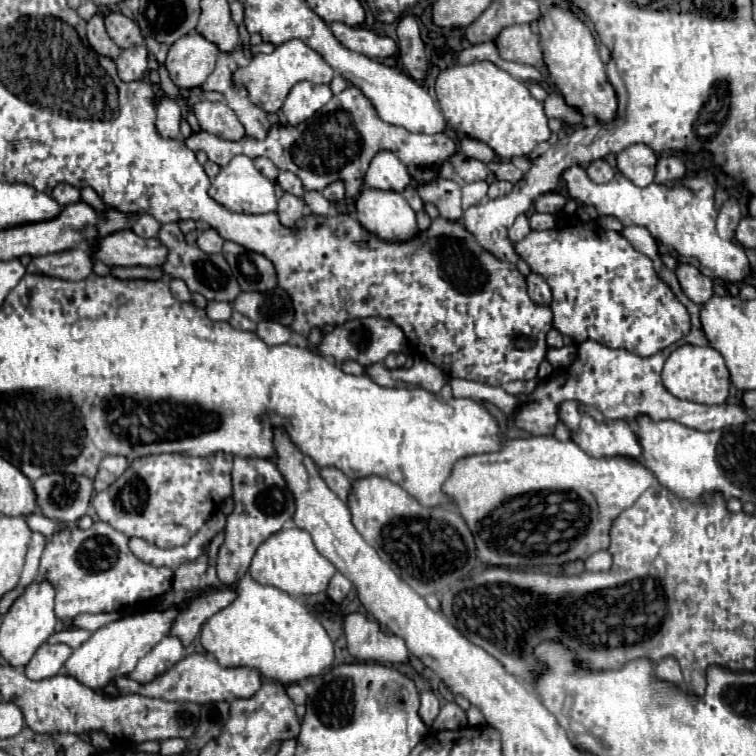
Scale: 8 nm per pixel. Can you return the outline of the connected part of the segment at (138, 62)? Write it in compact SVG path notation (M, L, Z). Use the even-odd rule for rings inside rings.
M143 44L125 48L117 60L117 70L123 82L141 80L147 72L147 48Z

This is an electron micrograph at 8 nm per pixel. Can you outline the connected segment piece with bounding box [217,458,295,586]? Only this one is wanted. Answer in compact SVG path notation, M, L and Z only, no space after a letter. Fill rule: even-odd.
M235 458L233 502L235 502L235 508L227 516L225 542L223 542L223 546L219 550L219 558L217 558L217 576L223 586L235 586L247 574L249 562L255 556L255 550L259 548L259 544L263 544L267 538L271 538L273 534L283 530L283 526L295 514L295 498L273 460ZM219 564L227 566L227 568L219 568ZM237 564L241 564L241 566L237 568ZM231 566L235 566L235 568L231 568Z

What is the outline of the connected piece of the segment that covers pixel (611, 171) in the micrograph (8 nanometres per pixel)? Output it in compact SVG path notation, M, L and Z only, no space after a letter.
M595 160L587 166L587 176L593 182L609 182L615 176L615 168L607 160Z

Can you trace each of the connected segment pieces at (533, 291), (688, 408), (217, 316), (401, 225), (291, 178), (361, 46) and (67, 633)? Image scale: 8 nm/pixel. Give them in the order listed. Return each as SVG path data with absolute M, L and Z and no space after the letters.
M529 274L527 276L527 288L529 288L529 296L535 304L547 306L551 302L551 288L547 286L547 282L543 280L543 276L539 274Z
M585 340L579 344L577 360L583 368L583 372L589 372L595 380L595 400L597 408L607 420L623 420L623 422L637 422L637 414L645 414L651 420L675 420L687 428L695 428L701 432L721 430L733 424L747 422L747 412L740 404L725 403L721 406L705 406L689 400L679 400L673 394L669 394L661 382L661 370L671 354L673 348L665 348L657 352L655 356L641 358L627 350L611 350L601 346L599 342Z
M209 302L205 312L211 320L229 320L233 308L229 304L223 304L223 302Z
M363 188L355 208L361 226L385 242L407 242L419 234L415 212L399 192Z
M281 172L279 174L279 178L277 178L277 182L279 182L279 186L285 190L285 192L289 192L289 194L295 194L297 198L305 198L305 190L303 190L303 184L301 184L301 180L295 176L295 174L291 174L291 172Z
M331 24L331 32L335 38L349 50L365 54L369 58L385 60L397 52L397 44L389 36L379 36L373 30L361 26L347 26L347 24Z
M63 628L63 630L59 630L59 632L55 632L55 634L51 634L49 636L49 644L59 644L59 642L63 642L63 644L67 644L67 646L71 646L71 648L77 648L77 646L81 646L87 638L89 638L91 634L87 632L87 630L81 630L81 628Z

